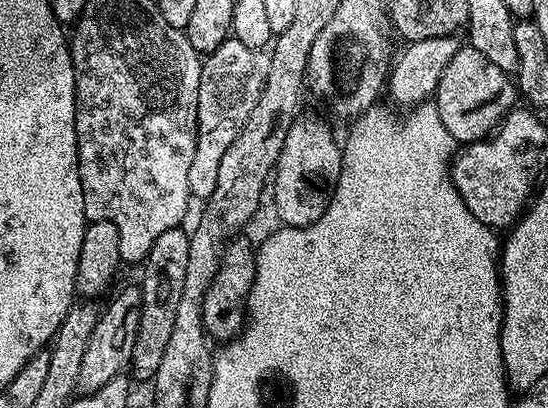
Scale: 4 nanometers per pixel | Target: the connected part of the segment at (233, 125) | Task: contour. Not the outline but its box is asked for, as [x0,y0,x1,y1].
[190,37,270,200]

